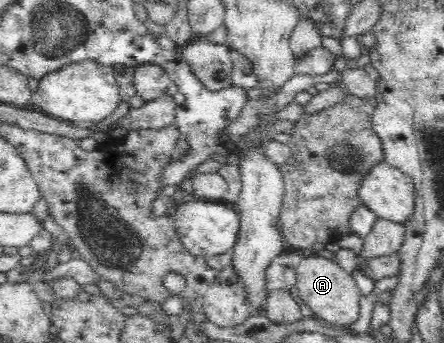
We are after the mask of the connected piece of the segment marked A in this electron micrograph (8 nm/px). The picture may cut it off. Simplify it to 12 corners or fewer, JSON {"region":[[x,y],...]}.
{"region":[[324,257],[298,267],[301,299],[324,321],[362,311],[351,273]]}

